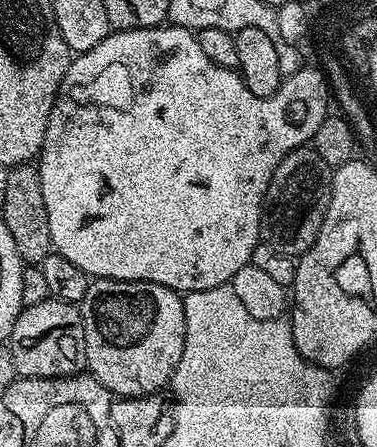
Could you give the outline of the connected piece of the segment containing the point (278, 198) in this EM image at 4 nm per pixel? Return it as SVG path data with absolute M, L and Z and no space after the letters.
M313 147L293 149L276 167L276 171L272 175L272 183L266 192L266 202L262 204L261 240L286 257L297 259L307 253L312 247L312 243L324 223L324 215L328 211L331 176L331 166L326 165L324 159L320 159L320 155Z

